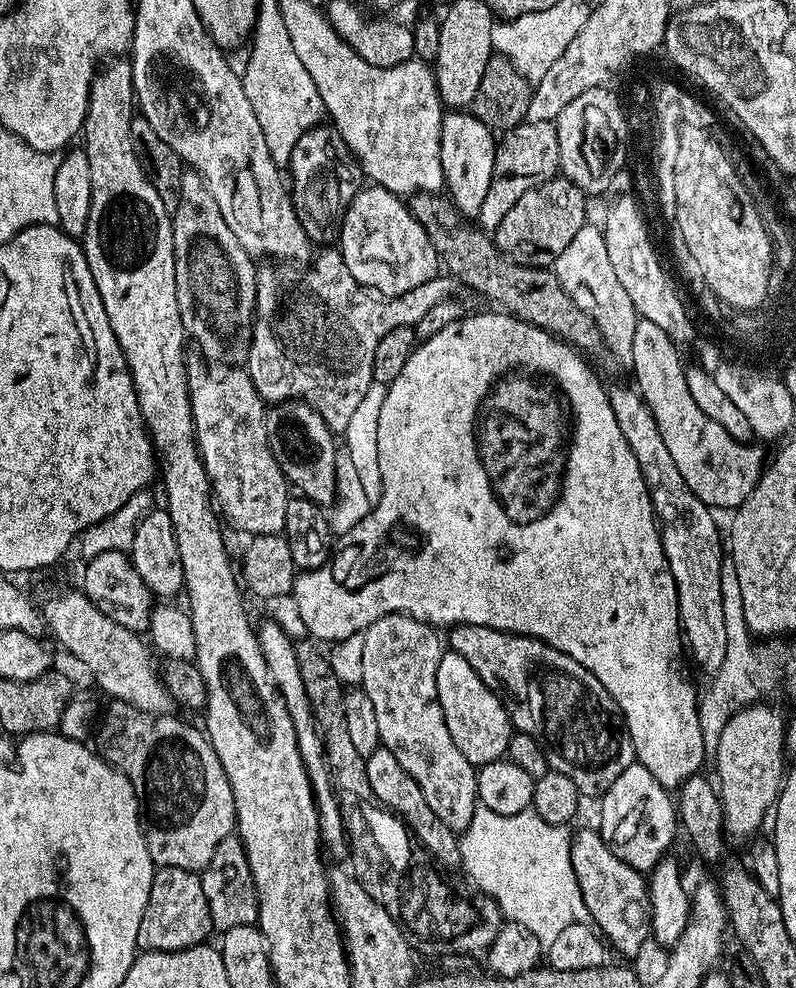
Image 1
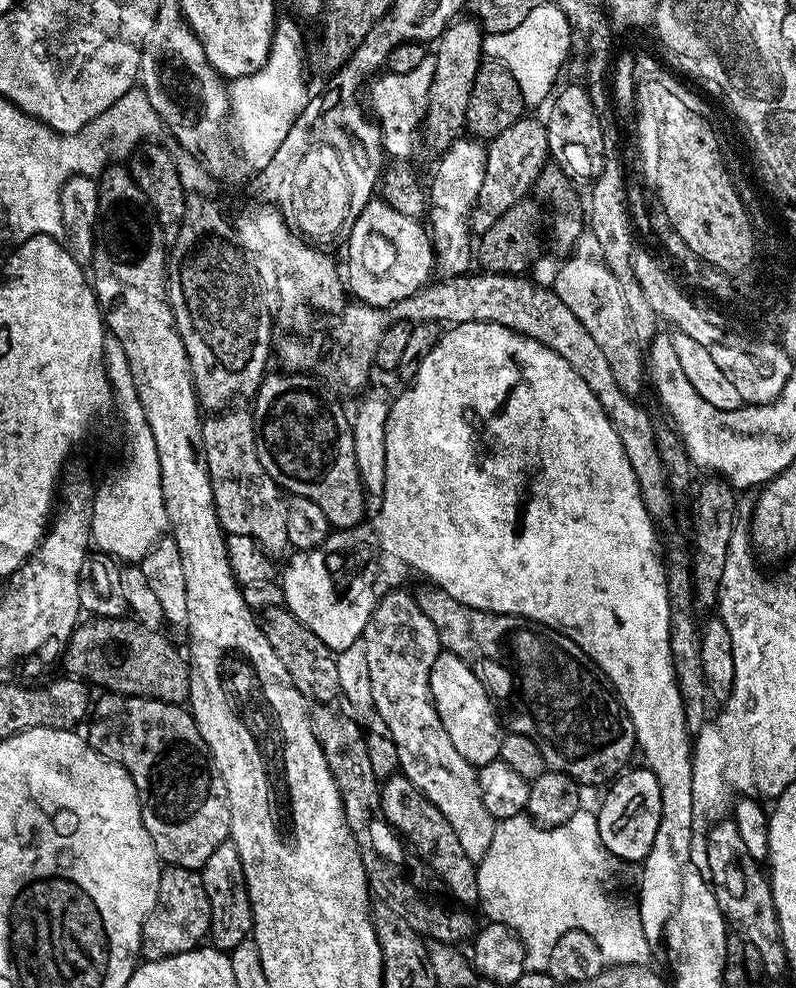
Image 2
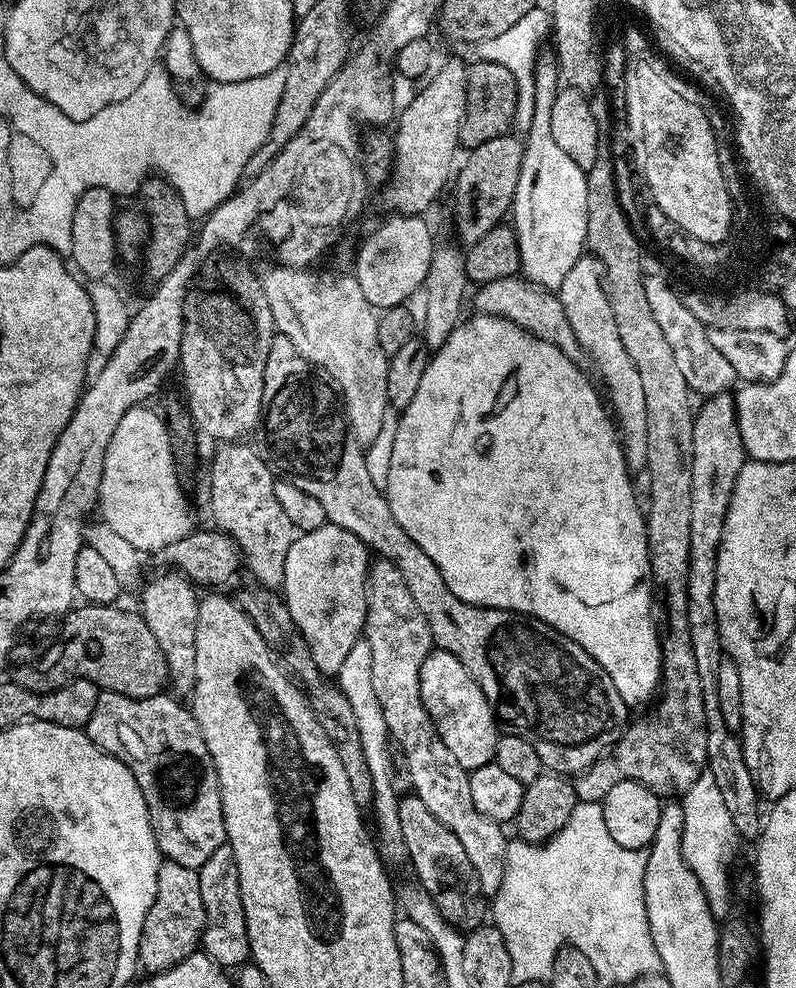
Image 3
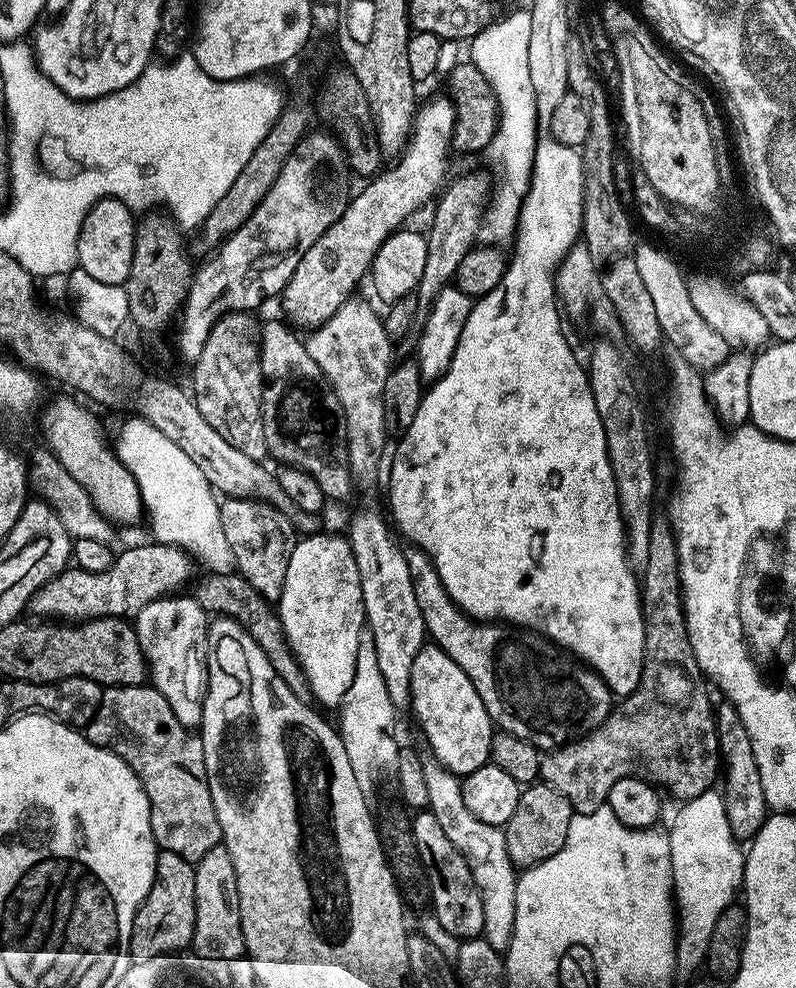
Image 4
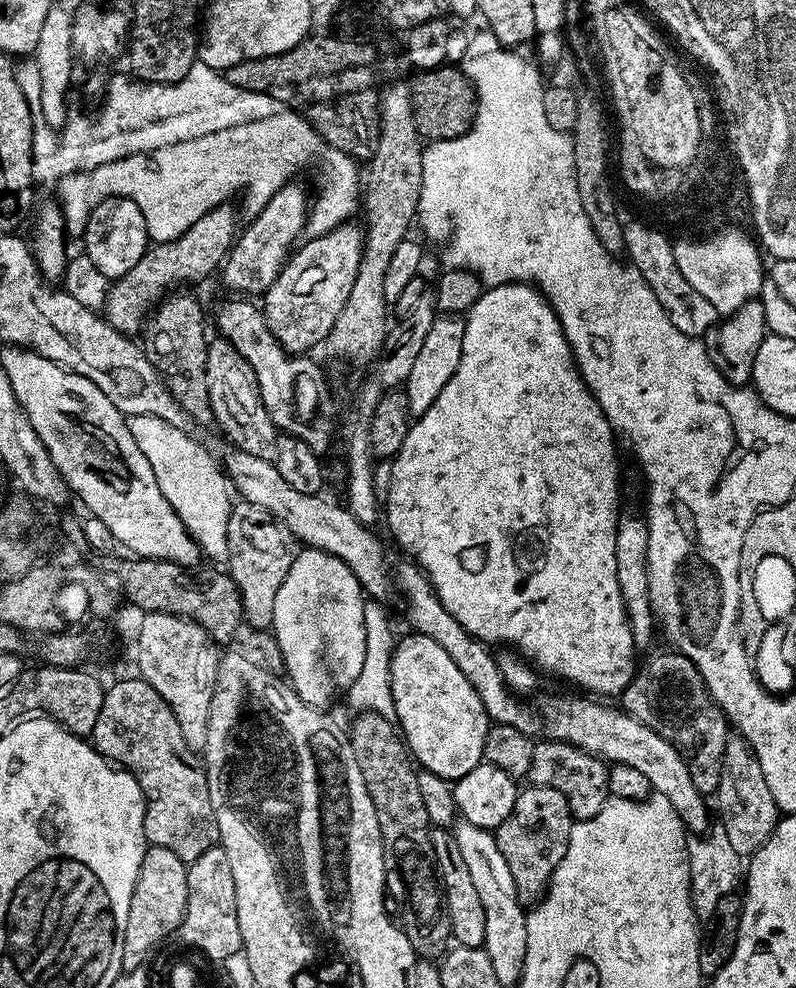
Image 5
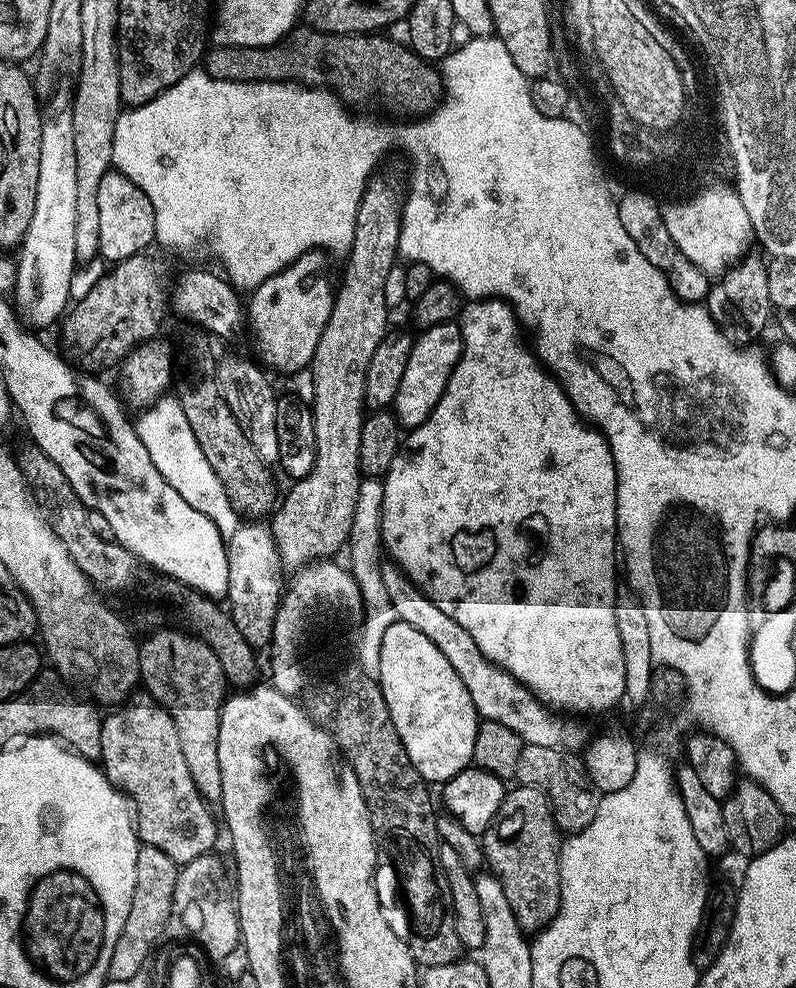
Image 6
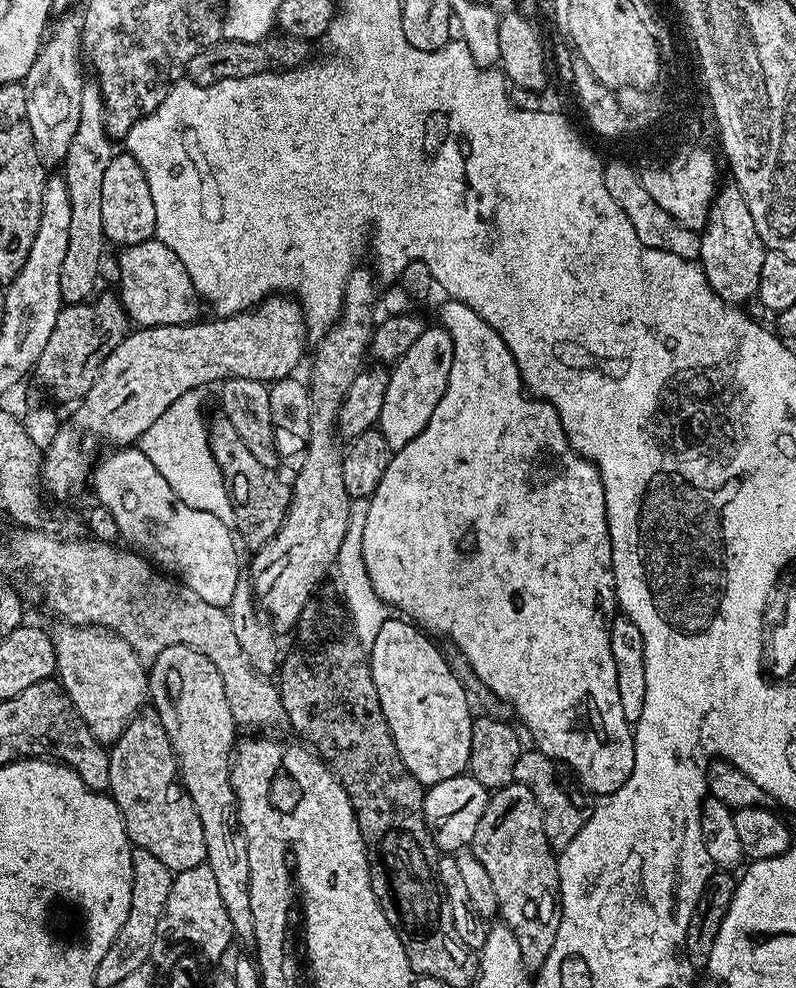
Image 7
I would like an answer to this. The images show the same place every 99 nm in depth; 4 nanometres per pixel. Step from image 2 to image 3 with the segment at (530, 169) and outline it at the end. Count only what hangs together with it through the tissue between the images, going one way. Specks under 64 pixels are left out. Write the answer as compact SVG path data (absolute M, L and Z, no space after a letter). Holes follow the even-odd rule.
M516 134L499 136L498 138L484 138L482 142L468 156L464 165L459 165L454 176L454 188L456 193L452 196L452 208L456 211L456 232L460 235L459 243L467 246L478 242L490 230L494 230L497 224L501 223L509 215L516 199L518 182L520 181L520 170L524 166L524 144L516 137Z

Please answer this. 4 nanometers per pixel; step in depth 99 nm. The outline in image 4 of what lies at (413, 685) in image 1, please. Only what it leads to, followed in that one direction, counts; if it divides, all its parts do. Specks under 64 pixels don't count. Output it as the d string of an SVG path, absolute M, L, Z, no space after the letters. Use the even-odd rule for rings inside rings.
M360 508L348 524L346 539L352 547L354 561L358 566L362 602L365 604L366 630L374 638L378 670L382 670L382 682L386 682L386 694L390 694L393 707L403 710L412 703L410 670L414 666L418 650L425 647L426 633L422 610L418 610L418 602L414 599L414 582L404 557L405 549L396 545L397 537L386 516L385 520L376 508ZM435 758L425 759L423 765L428 795L427 811L432 812L434 818L438 818L446 838L450 838L450 842L454 842L454 846L458 846L458 850L466 858L470 874L474 874L474 882L478 886L478 894L482 894L482 938L490 942L496 952L503 954L508 951L508 943L514 930L514 894L518 875L518 869L506 850L503 827L482 822L474 818L470 810L466 810L466 798L462 798L461 777L443 768Z

